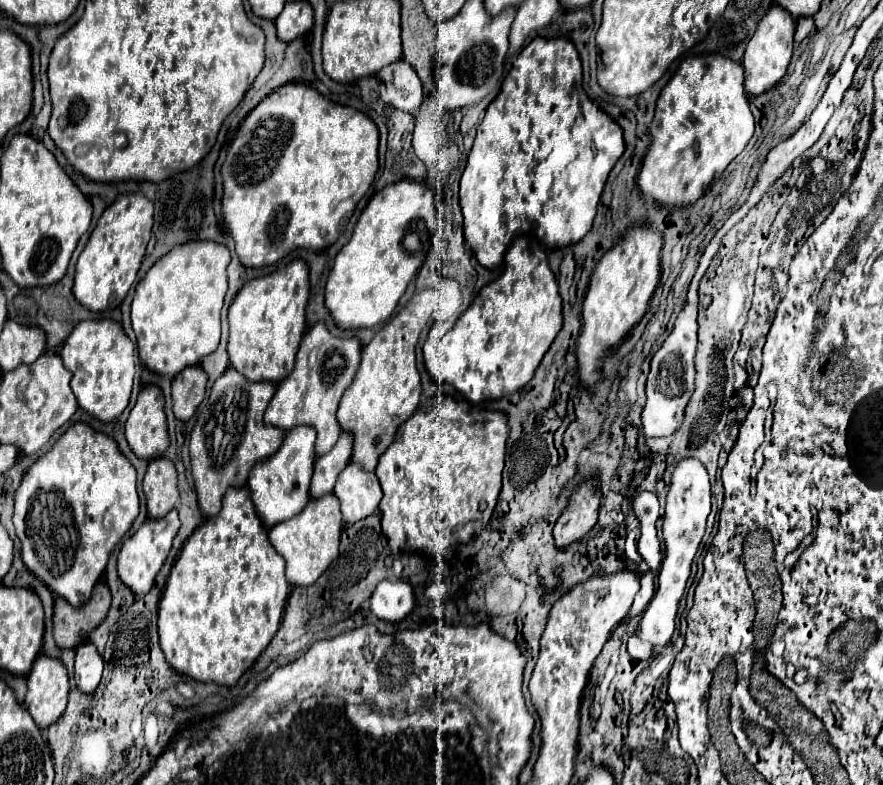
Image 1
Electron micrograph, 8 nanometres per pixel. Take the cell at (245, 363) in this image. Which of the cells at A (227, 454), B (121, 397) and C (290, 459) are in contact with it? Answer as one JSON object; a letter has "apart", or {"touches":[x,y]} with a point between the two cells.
{"A":{"touches":[250,378]},"B":"apart","C":"apart"}

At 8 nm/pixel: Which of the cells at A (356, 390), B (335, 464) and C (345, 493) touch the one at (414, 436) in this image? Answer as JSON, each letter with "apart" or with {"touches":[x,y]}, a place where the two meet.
{"A":{"touches":[395,434]},"B":"apart","C":{"touches":[381,489]}}

